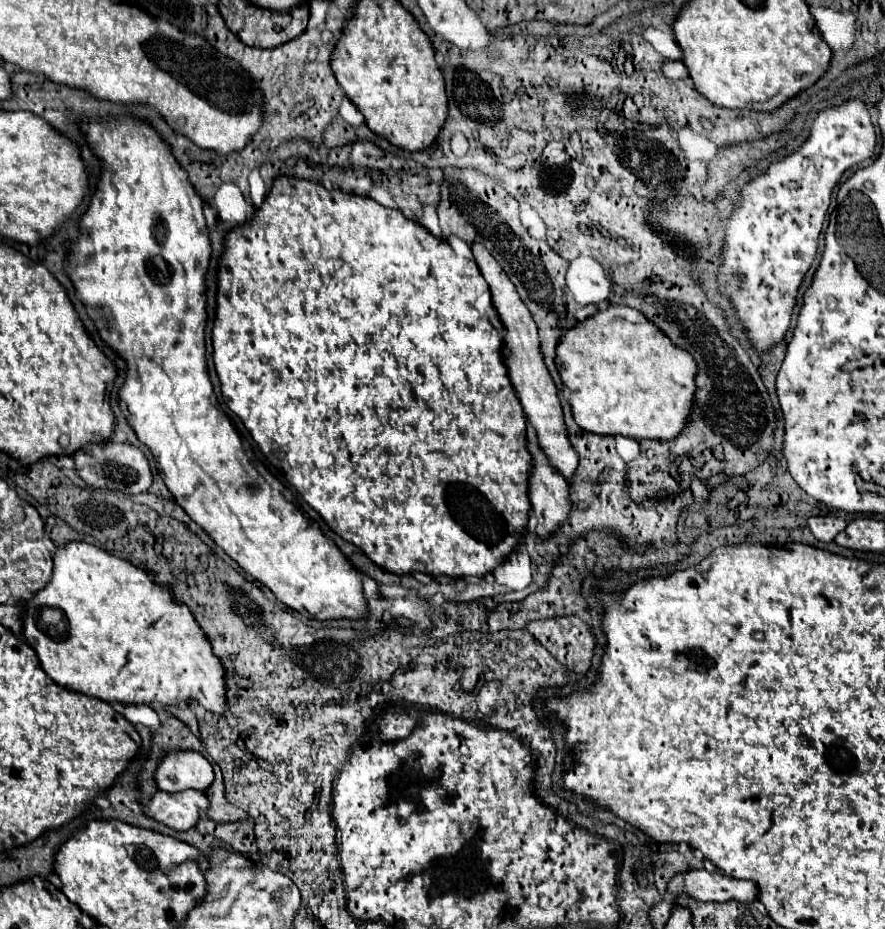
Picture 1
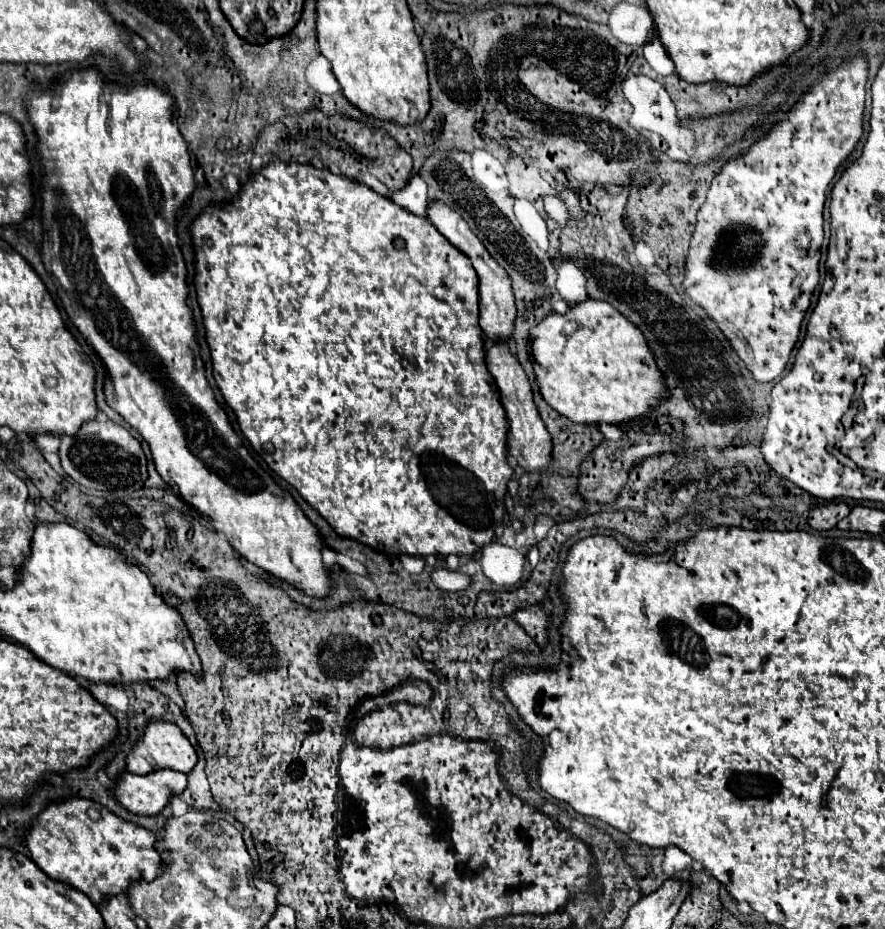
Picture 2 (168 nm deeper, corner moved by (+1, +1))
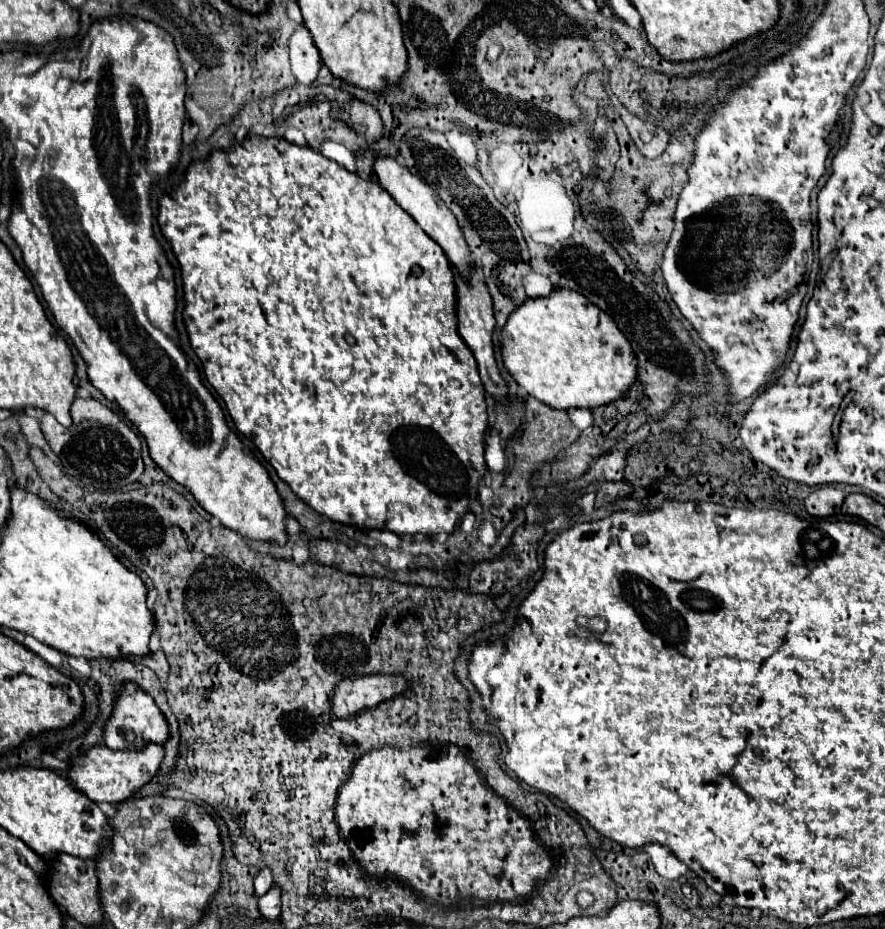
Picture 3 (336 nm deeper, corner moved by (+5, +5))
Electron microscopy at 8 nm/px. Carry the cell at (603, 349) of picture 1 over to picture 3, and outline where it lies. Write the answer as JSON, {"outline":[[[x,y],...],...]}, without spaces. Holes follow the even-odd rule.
{"outline":[[[566,288],[554,290],[554,294],[546,298],[530,298],[514,314],[510,314],[502,330],[502,354],[512,378],[530,396],[548,406],[554,406],[556,410],[594,410],[598,406],[606,406],[624,398],[628,394],[626,390],[630,390],[638,380],[638,360],[616,322],[582,294]]]}

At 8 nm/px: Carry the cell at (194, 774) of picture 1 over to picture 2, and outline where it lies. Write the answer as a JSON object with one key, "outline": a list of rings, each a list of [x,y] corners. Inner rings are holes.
{"outline":[[[150,720],[144,726],[144,734],[136,740],[130,754],[126,756],[126,770],[134,774],[148,774],[154,768],[170,768],[188,774],[196,766],[196,762],[198,762],[196,750],[188,742],[188,738],[184,738],[182,730],[176,724],[166,720]]]}

